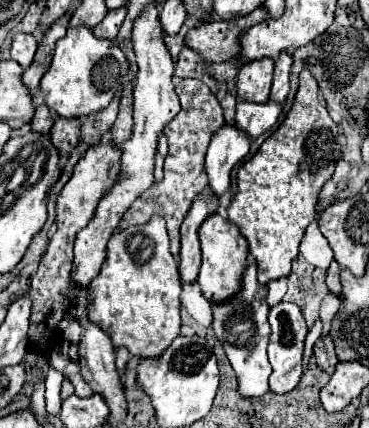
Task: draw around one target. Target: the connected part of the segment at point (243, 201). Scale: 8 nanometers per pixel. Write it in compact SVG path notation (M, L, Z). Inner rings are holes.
M303 69L299 75L299 91L295 95L291 111L279 125L279 129L269 139L265 139L259 151L249 161L245 161L237 171L237 195L233 197L233 203L227 209L229 221L239 227L241 235L249 243L249 253L257 259L259 283L265 285L273 279L281 279L291 273L291 265L293 259L299 255L299 243L305 235L305 229L315 219L315 205L319 191L333 177L335 165L341 159L343 153L343 145L339 143L341 135L343 135L341 125L331 119L327 107L323 107L319 101L317 79L309 69Z

